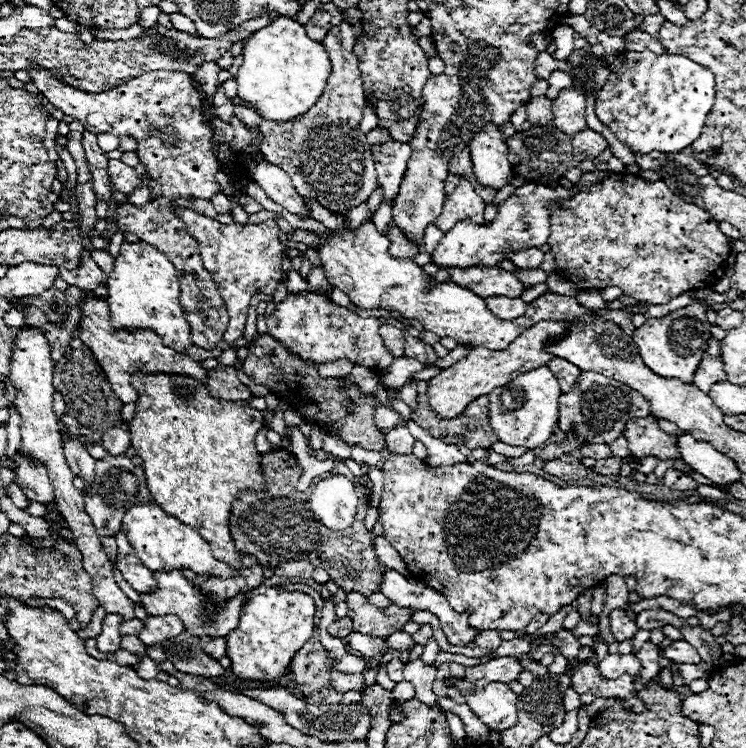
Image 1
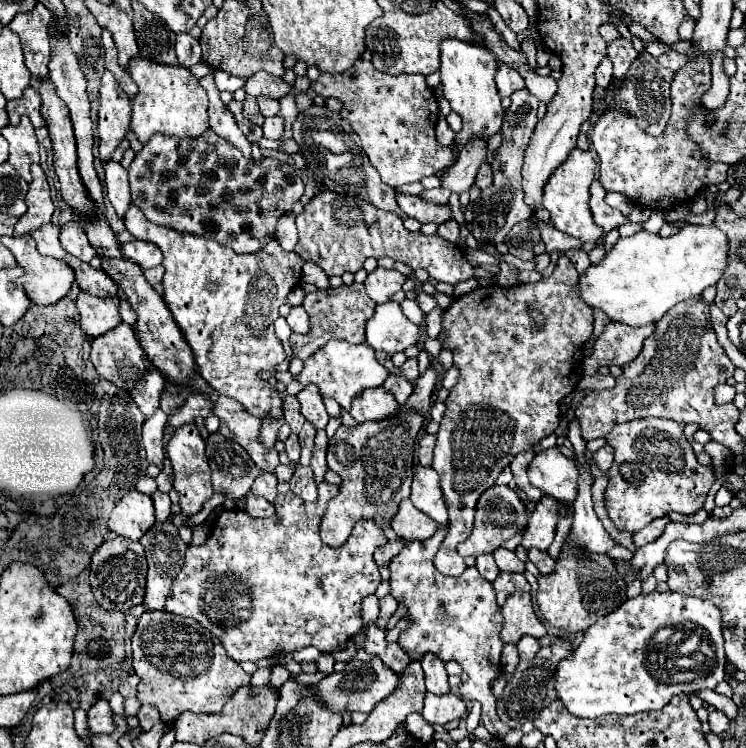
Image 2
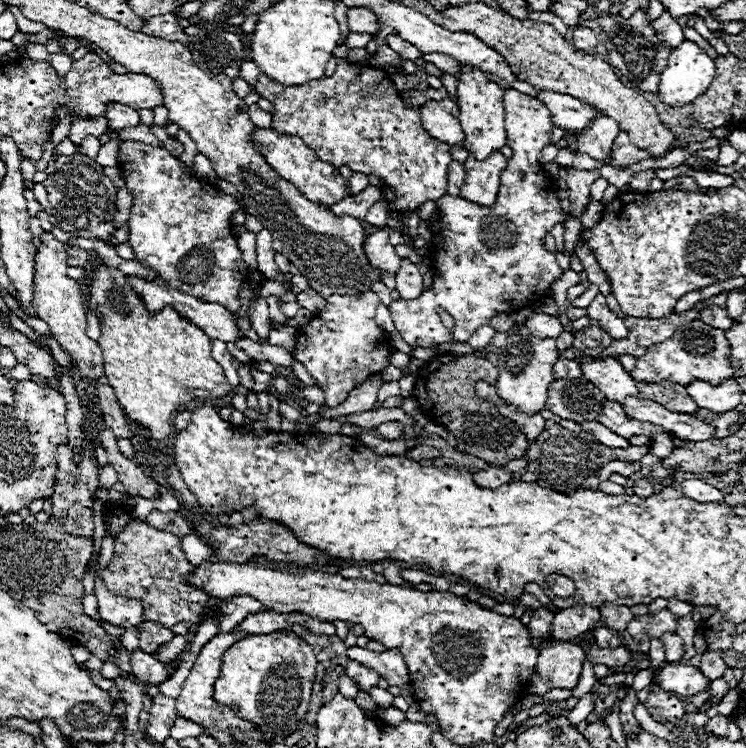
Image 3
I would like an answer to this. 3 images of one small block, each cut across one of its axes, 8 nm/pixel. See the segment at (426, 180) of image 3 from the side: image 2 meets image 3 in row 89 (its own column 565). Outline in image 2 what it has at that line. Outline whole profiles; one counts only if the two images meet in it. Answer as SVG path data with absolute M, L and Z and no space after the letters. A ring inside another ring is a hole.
M562 254L548 278L512 288L502 288L496 282L490 286L480 286L470 294L456 298L444 312L442 344L452 348L454 364L460 368L460 378L446 398L446 416L442 418L440 430L436 434L438 440L432 462L432 468L440 476L440 488L450 516L448 534L434 556L434 566L440 574L460 576L466 570L464 558L456 552L456 546L472 532L474 508L480 494L496 482L498 474L512 462L516 452L526 450L532 446L532 442L540 442L558 428L560 400L568 396L582 378L582 350L592 336L594 314L590 306L580 302L580 298L572 298L572 294L568 294L568 286L576 282L576 274L578 272L568 256ZM528 308L540 310L546 316L546 324L536 326L528 314Z

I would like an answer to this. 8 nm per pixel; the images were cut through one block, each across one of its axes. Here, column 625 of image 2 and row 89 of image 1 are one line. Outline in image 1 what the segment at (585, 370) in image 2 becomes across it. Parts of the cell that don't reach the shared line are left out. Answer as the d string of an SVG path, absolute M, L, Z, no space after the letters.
M342 18L334 30L328 30L322 44L330 54L332 72L320 102L302 114L302 118L292 118L290 122L262 120L260 132L264 140L260 150L272 164L290 174L294 188L304 200L314 198L332 212L344 212L366 200L376 190L378 182L370 144L360 130L366 92L358 70L358 58L354 54L356 36L352 24Z

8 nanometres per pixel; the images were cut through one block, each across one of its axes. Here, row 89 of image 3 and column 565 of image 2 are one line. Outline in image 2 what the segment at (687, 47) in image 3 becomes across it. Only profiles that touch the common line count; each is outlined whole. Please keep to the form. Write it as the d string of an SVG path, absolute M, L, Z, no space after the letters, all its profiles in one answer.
M650 592L648 596L628 598L618 610L600 618L584 632L582 644L566 660L560 660L554 690L564 708L578 718L598 718L602 714L636 714L660 710L676 694L692 694L714 688L726 678L726 654L722 640L720 610L700 598L680 592Z

